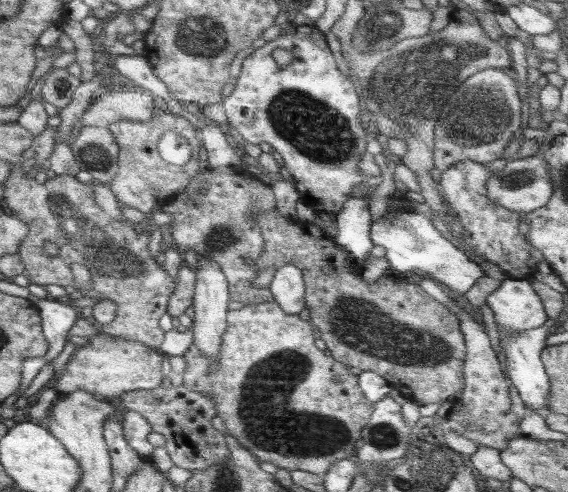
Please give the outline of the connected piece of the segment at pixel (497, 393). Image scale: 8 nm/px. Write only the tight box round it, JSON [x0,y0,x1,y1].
[420,277,523,450]

